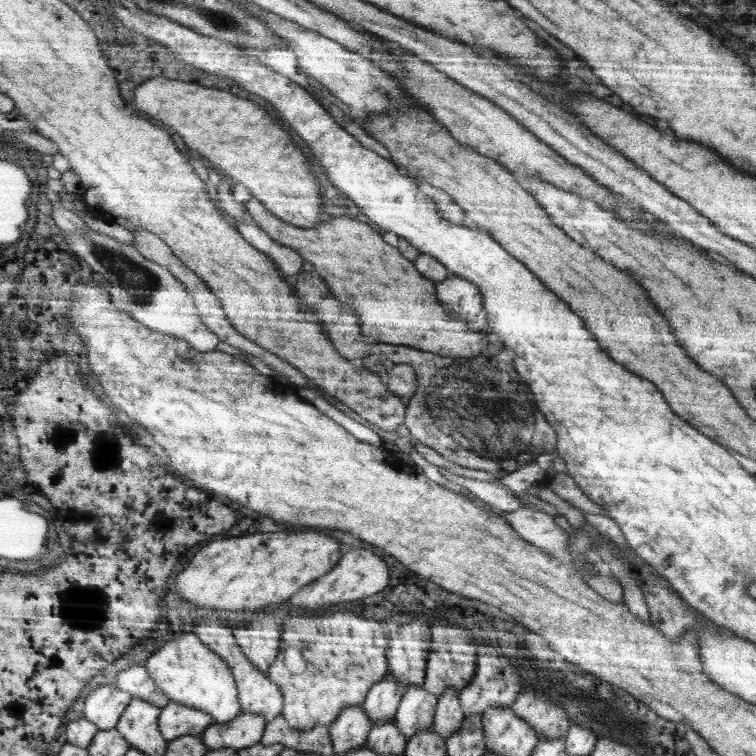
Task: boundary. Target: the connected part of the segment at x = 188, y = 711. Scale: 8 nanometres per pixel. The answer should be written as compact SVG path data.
M168 702L159 716L159 728L167 742L176 738L201 734L212 724L212 716L204 710Z

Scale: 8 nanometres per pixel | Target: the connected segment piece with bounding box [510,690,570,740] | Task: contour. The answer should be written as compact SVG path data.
M524 690L515 705L510 706L514 714L524 718L532 726L532 730L539 736L539 740L562 739L568 732L568 718L562 707L548 704L544 698L536 700L532 690Z

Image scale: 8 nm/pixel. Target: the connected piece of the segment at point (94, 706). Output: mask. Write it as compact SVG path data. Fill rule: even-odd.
M117 683L100 686L86 700L85 718L98 724L100 730L112 730L120 724L132 702L132 694L118 688Z

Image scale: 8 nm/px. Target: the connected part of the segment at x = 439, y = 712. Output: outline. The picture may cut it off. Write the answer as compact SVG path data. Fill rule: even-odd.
M447 691L437 700L432 727L434 732L438 732L438 736L446 741L456 730L460 730L464 718L458 695L453 691Z

